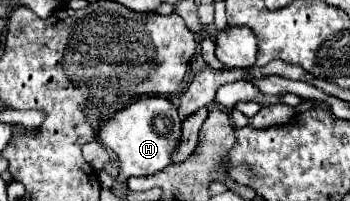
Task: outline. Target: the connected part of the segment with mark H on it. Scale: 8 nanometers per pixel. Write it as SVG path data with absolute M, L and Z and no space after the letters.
M143 96L133 104L117 110L113 116L99 120L99 140L111 148L121 162L121 180L129 176L151 176L171 164L171 152L181 136L177 106L161 96Z

